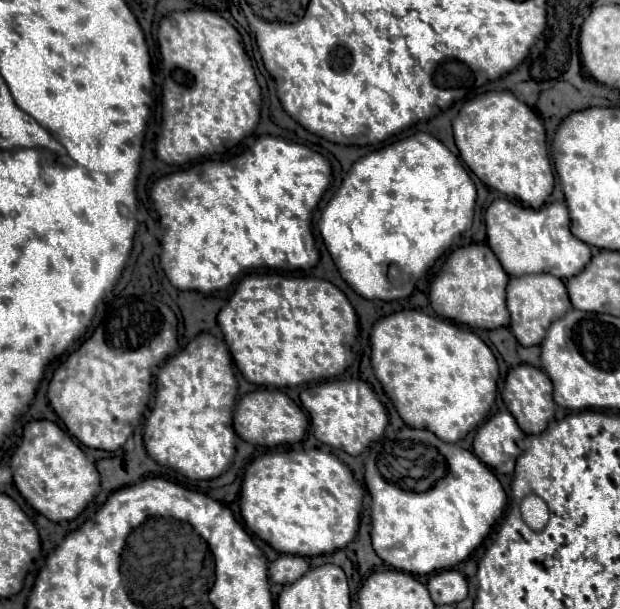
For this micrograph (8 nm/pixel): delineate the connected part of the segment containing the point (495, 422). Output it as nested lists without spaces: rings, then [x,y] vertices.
[[[509,411],[497,413],[477,429],[473,453],[493,471],[513,475],[515,461],[522,453],[515,443],[517,439],[523,439],[523,431],[515,423],[513,415]]]

